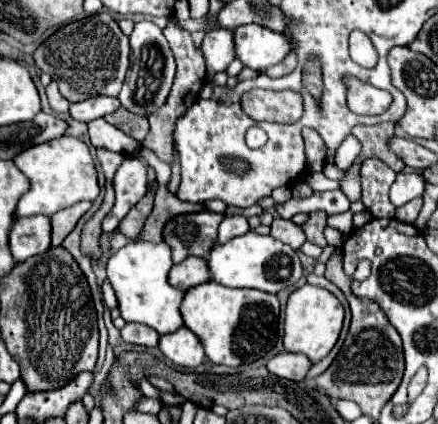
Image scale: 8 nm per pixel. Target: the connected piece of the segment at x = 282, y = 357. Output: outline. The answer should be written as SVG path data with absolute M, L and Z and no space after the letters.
M287 351L275 355L267 363L269 373L273 373L277 377L283 377L283 379L289 379L289 381L301 381L307 375L309 367L311 367L311 361L305 355L287 353Z

